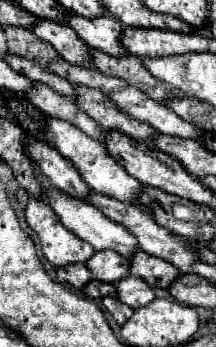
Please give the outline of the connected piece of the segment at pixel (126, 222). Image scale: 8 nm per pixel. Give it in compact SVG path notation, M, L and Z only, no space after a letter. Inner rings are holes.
M92 191L92 195L88 197L88 203L92 203L94 207L98 207L108 219L114 219L114 223L122 223L122 227L126 227L136 239L138 239L138 245L148 253L148 255L154 255L154 257L160 257L160 259L166 259L168 263L172 263L180 273L190 273L190 265L198 259L196 251L182 241L182 237L170 233L168 229L160 227L154 223L154 219L140 207L136 205L130 205L130 203L122 203L118 199L112 199L108 195L102 195L102 193L96 193Z

